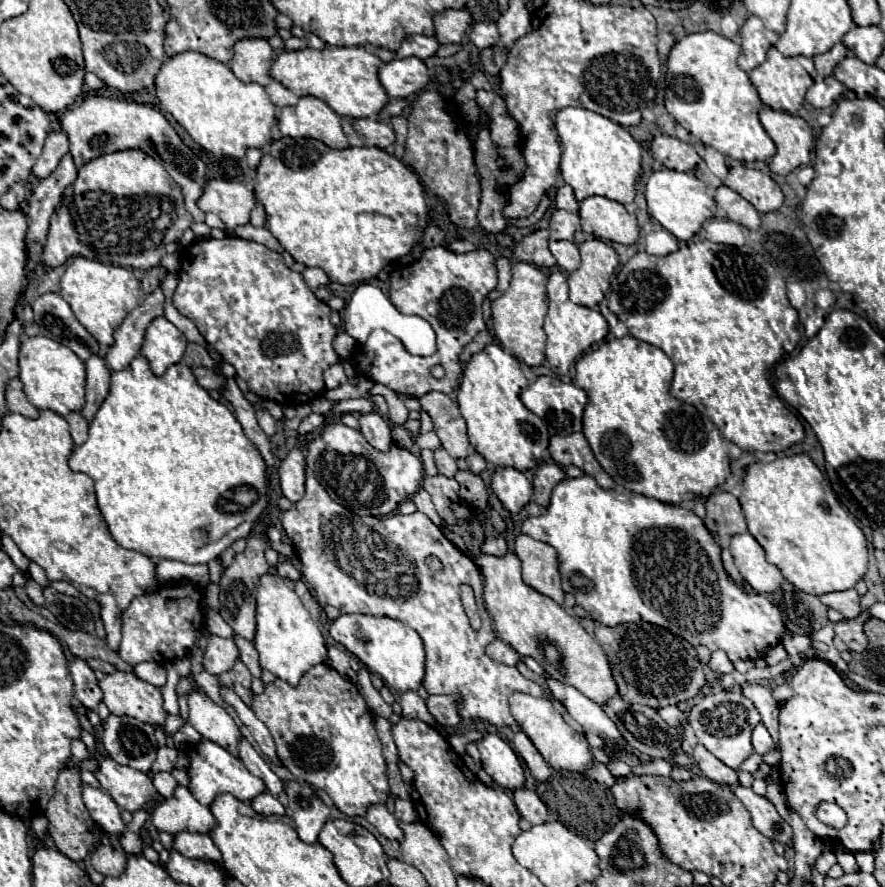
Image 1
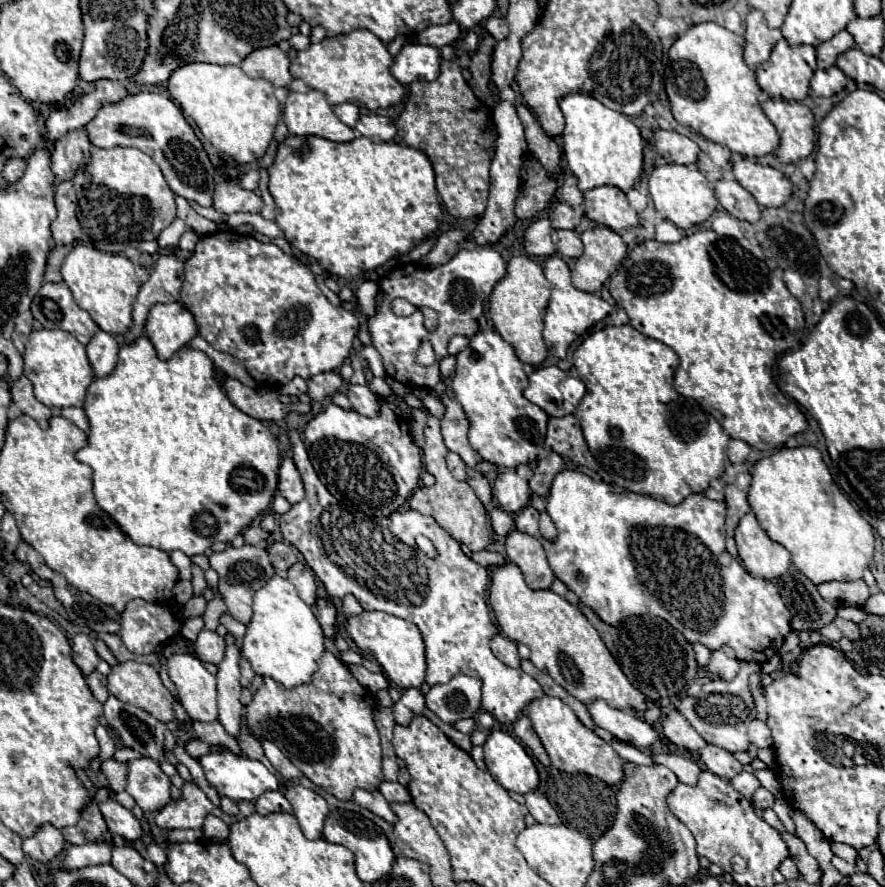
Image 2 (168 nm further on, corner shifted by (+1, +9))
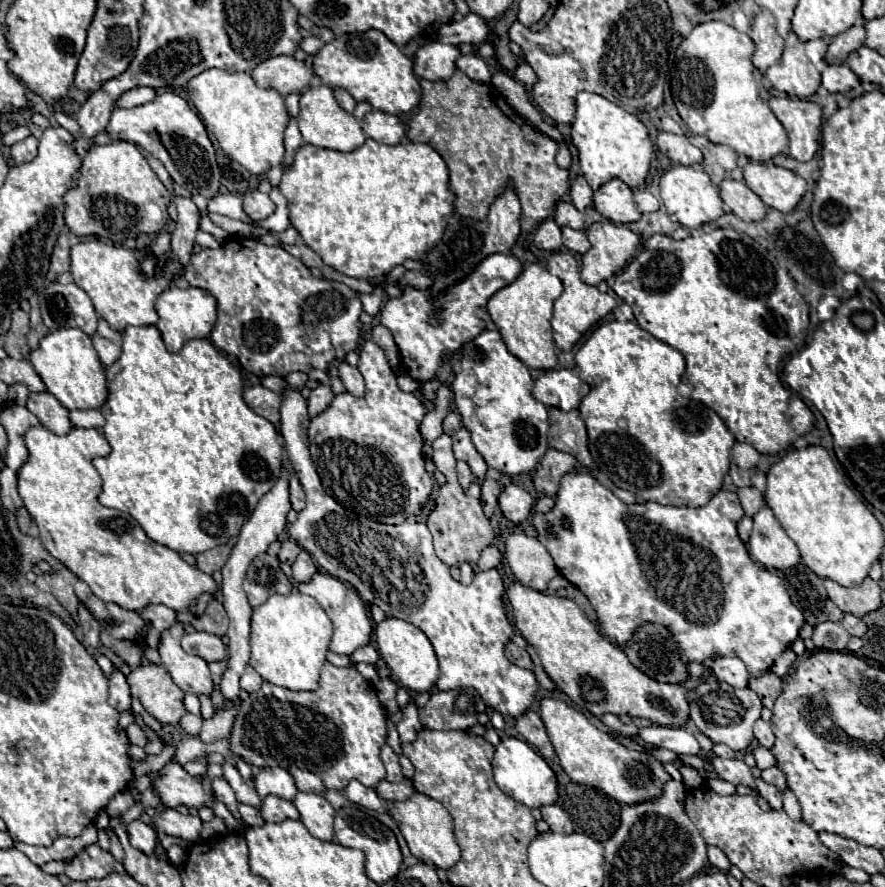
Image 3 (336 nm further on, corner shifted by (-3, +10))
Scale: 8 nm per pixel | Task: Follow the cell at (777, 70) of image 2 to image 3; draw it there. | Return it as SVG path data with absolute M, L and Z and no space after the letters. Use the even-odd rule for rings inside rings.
M791 32L785 38L785 50L781 60L765 72L765 78L771 82L775 90L787 92L791 98L811 98L821 84L819 71L823 71L821 65L826 63L826 50L827 44L823 40L803 43ZM809 60L819 67L818 70Z

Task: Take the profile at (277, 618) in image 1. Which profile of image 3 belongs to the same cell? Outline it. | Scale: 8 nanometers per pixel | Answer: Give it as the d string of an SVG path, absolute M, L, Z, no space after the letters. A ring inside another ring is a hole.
M299 590L287 596L271 594L251 616L251 666L271 684L289 690L317 690L321 666L327 662L325 654L331 634L331 620L313 598Z

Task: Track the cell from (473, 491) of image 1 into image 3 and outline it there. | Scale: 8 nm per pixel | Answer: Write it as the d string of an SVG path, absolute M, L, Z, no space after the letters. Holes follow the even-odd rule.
M485 478L485 480L481 482L481 504L483 504L483 510L485 510L487 518L491 518L493 510L495 510L495 506L497 506L497 496L499 496L499 492L501 492L501 488L499 488L499 484L497 484L495 480Z

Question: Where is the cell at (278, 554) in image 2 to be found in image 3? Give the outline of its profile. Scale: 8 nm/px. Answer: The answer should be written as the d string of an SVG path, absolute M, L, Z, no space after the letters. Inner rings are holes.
M283 540L281 542L281 550L279 550L279 560L283 564L291 566L295 562L295 558L297 558L299 552L301 552L301 548L299 548L299 544L295 540Z

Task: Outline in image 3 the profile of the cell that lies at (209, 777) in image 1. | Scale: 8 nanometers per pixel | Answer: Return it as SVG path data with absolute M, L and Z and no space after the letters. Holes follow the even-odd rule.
M261 768L255 776L253 776L253 788L257 790L257 794L261 798L275 794L279 798L285 800L293 800L297 794L295 782L291 778L291 774L285 768Z

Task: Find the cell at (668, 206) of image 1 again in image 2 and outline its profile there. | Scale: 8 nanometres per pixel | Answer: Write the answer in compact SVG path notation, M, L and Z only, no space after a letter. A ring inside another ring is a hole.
M675 163L661 165L653 171L653 175L649 177L649 193L661 217L673 221L679 229L689 229L693 225L707 221L719 205L713 193L713 185L705 179L701 171Z

